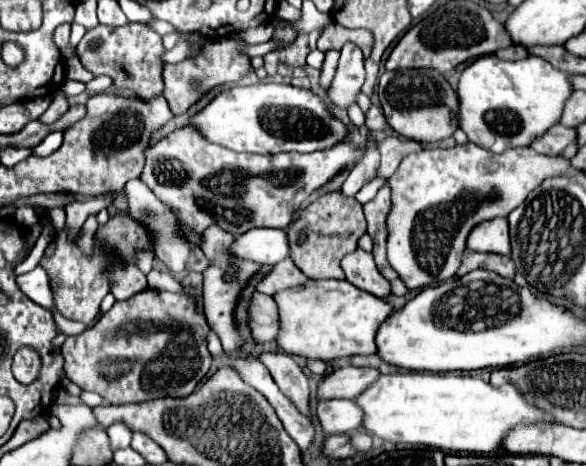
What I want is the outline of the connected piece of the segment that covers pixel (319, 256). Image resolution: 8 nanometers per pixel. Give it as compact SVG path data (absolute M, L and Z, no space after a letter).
M341 189L329 191L301 209L293 225L287 225L285 229L289 235L291 259L309 279L343 279L345 275L339 261L357 249L357 241L365 231L367 223L363 205L355 197L345 197Z

